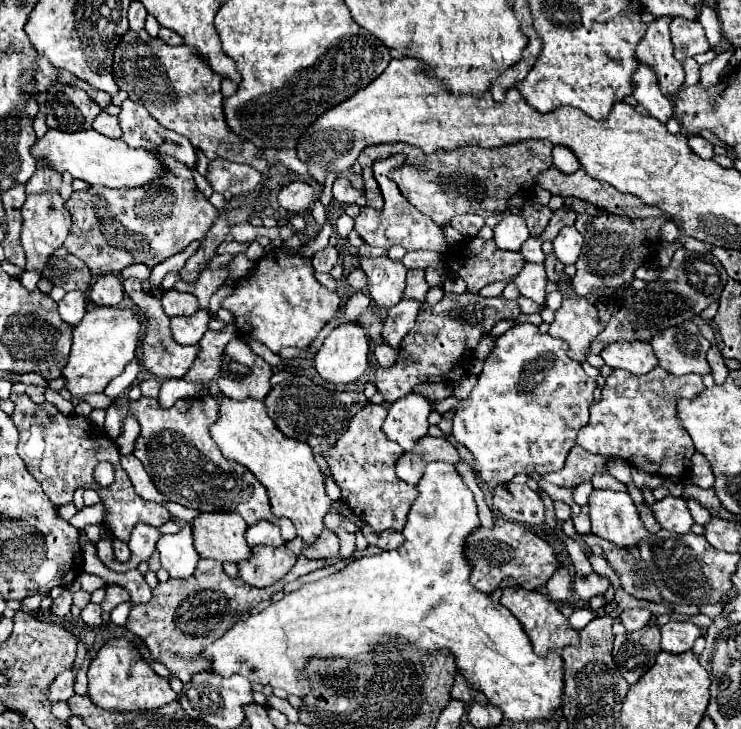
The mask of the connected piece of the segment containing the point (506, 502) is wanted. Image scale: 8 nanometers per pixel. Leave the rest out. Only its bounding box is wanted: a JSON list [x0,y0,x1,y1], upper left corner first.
[492,484,544,524]

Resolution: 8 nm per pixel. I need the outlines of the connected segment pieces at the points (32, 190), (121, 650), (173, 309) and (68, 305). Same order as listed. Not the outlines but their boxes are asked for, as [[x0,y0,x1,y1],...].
[[26,166,62,194],[88,640,176,712],[161,290,198,316],[58,290,86,326]]

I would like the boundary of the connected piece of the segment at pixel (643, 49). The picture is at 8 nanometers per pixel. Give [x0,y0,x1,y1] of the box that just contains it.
[636,18,684,96]

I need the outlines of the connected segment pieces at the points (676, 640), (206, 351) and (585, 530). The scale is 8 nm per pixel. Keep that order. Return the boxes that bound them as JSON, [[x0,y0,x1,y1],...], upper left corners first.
[[660,622,702,654],[184,324,238,394],[572,514,590,534]]

